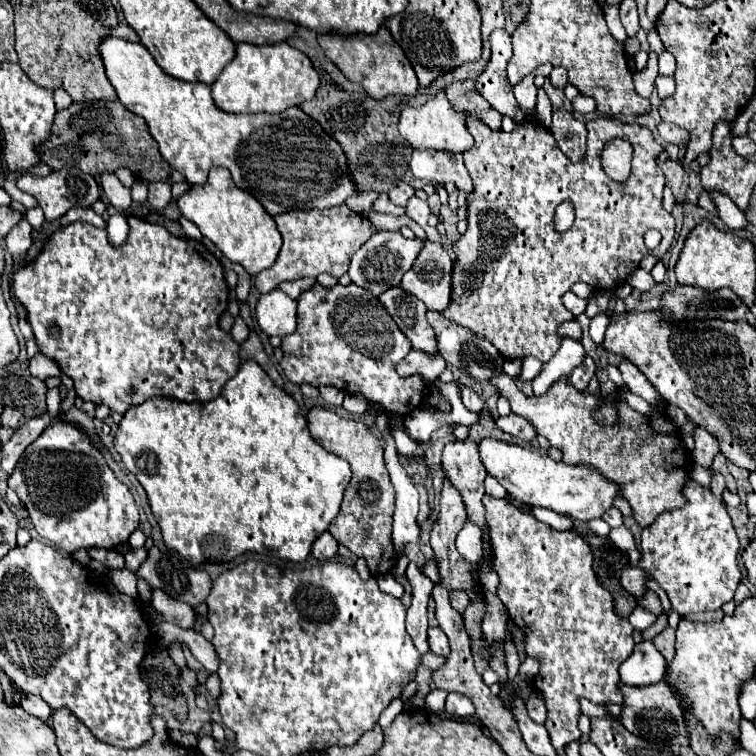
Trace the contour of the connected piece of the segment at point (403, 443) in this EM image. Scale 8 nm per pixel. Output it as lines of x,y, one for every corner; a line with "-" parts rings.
396,427
396,451
398,451
400,455
410,455
410,453
422,455
420,443
412,441
412,439
406,435
404,427

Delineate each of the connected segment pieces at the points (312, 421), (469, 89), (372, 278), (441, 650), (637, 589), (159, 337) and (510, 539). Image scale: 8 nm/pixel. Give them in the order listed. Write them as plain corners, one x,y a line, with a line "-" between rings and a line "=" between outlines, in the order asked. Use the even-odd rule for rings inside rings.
312,407
306,415
312,439
316,439
324,449
346,459
352,469
352,479
344,491
338,517
330,523
328,531
336,541
348,547
354,555
368,561
372,577
386,575
396,565
396,551
392,545
392,513
394,513
394,487
390,483
382,443
372,435
368,425
352,417
338,417
330,409
=
462,81
462,83
450,85
446,89
446,97
454,111
462,113
464,117
474,115
478,121
488,125
492,131
500,131
502,115
498,111
490,109
490,105
486,105
486,101
482,101
480,93
474,87
474,81
=
378,231
370,241
366,241
350,259
348,275
354,285
368,289
374,297
384,293
390,287
396,287
402,279
402,275
412,267
414,257
418,255
418,249
422,243
418,239
404,239
398,231
=
430,627
428,629
428,645
430,645
430,651
434,655
442,655
446,657
450,653
450,645
446,641
446,635
442,633
440,627
=
686,477
684,487
682,487
682,495
686,497
686,505
676,509
676,511
668,511
662,513
654,519
654,523
650,527
646,527
642,531
642,543
640,543
640,561
638,563
628,563
622,573
620,573
620,585
636,599
640,601
644,597
644,593
648,591
648,577
652,577
668,595
672,609
684,617
688,613
698,613
698,611
716,611
720,609
724,603
732,601
736,587
740,585
742,573
740,567
736,563
736,555
738,555
738,537
736,531
732,527
732,519
726,511
726,505
712,495
710,487
700,485
696,481
692,481
690,477
=
132,215
128,217
128,225
130,225
128,239
120,247
114,247
108,241
106,229
98,229
90,223
76,221
76,223
66,225
66,227
60,227
50,235
48,243
44,245
44,249
40,251
40,255
32,263
28,263
28,265
24,265
12,273
12,291
14,291
16,299
28,311
28,323
32,325
40,353
54,359
58,363
58,367
62,369
62,373
66,373
74,381
76,395
82,401
90,401
94,405
104,403
114,413
124,415
130,405
140,405
142,401
146,401
150,397
170,397
170,399
178,399
178,401
212,401
214,397
218,397
222,385
230,377
234,377
238,367
240,367
240,355
238,355
240,345
234,341
234,337
230,333
226,333
218,327
218,319
228,307
228,285
224,279
224,269
222,269
220,261
200,241
178,239
178,237
170,235
162,225
152,225
152,223
142,221
138,217
132,217
-
52,323
60,331
58,337
50,335
=
484,495
482,505
486,509
486,525
488,539
492,551
492,569
496,571
502,585
498,585
498,597
504,603
508,617
524,631
524,649
526,655
540,663
540,669
532,681
534,691
542,695
546,705
546,721
544,727
550,733
552,745
556,749
566,747
572,741
582,737
578,729
580,697
590,699
598,705
624,705
624,695
618,689
620,675
618,667
624,659
630,657
634,649
632,625
622,619
614,611
614,599
610,591
606,591
594,571
592,571
592,551
588,543
576,533
560,533
552,531
548,525
540,523
534,515
520,511
516,505

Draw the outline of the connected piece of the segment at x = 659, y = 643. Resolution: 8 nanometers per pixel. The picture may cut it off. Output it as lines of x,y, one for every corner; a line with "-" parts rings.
666,627
658,637
654,637
654,645
656,649
666,657
666,663
670,665
672,659
674,659
674,629

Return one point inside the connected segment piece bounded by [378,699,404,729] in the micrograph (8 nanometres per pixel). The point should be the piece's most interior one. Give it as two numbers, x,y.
396,706

